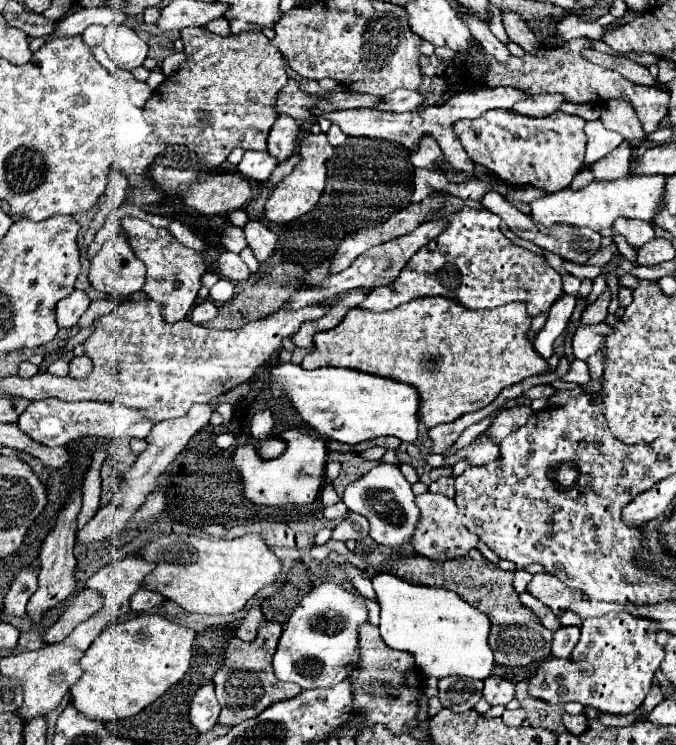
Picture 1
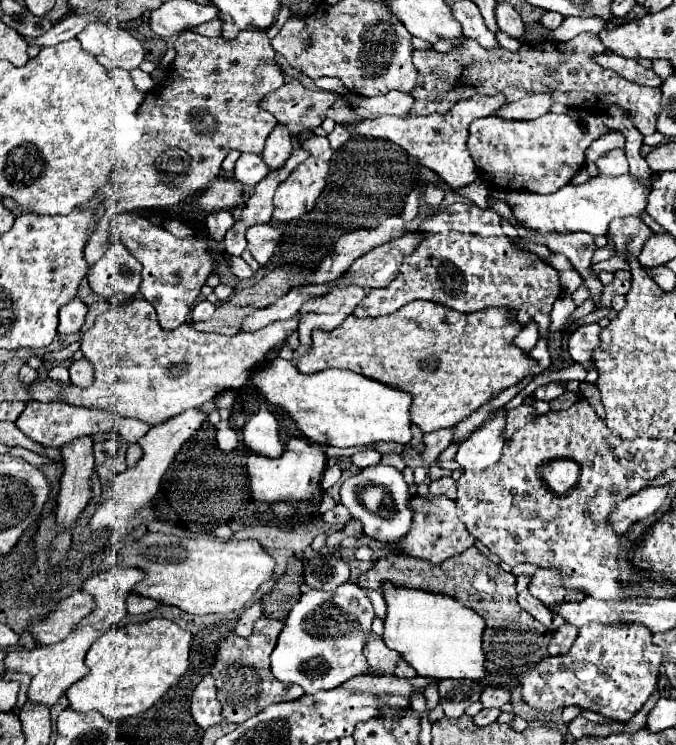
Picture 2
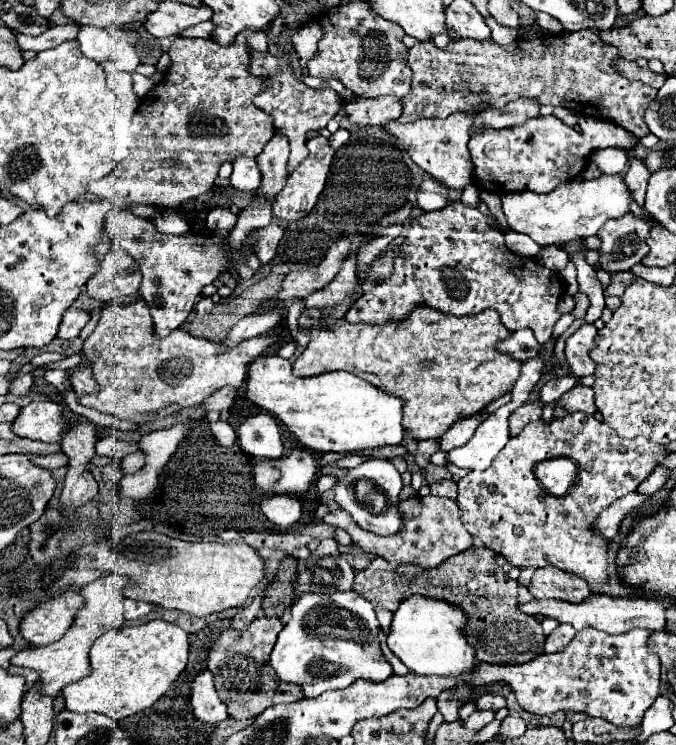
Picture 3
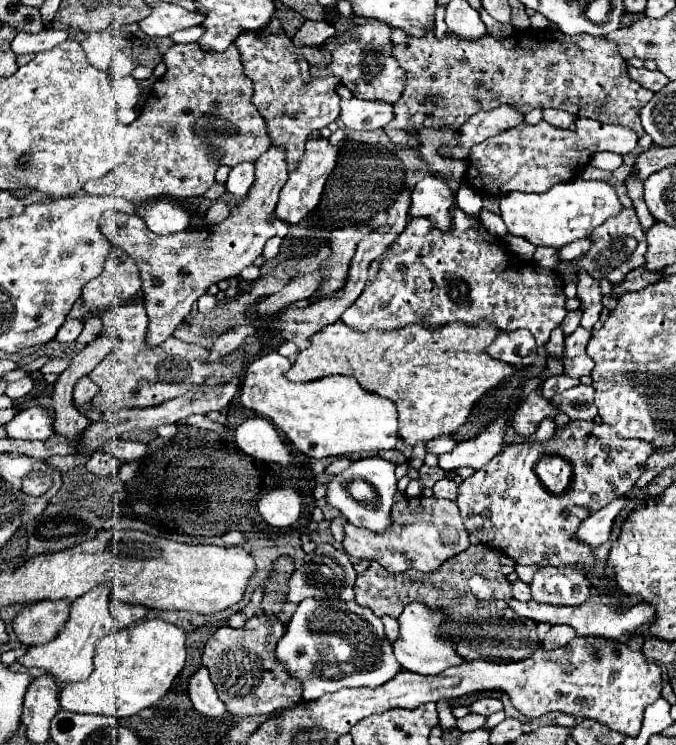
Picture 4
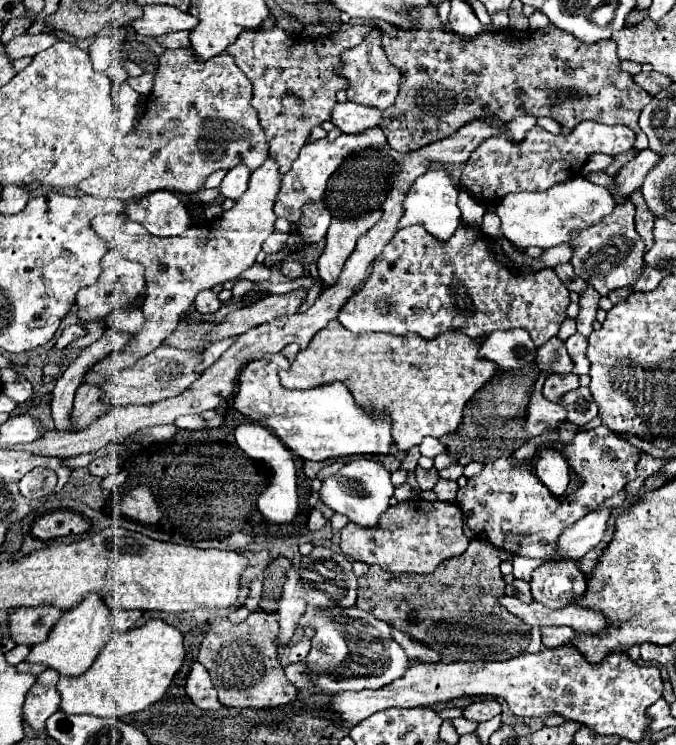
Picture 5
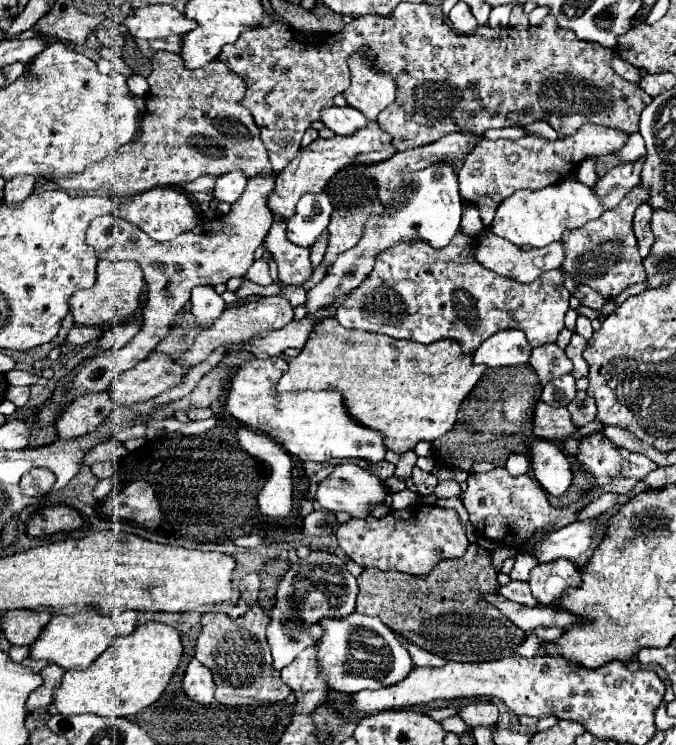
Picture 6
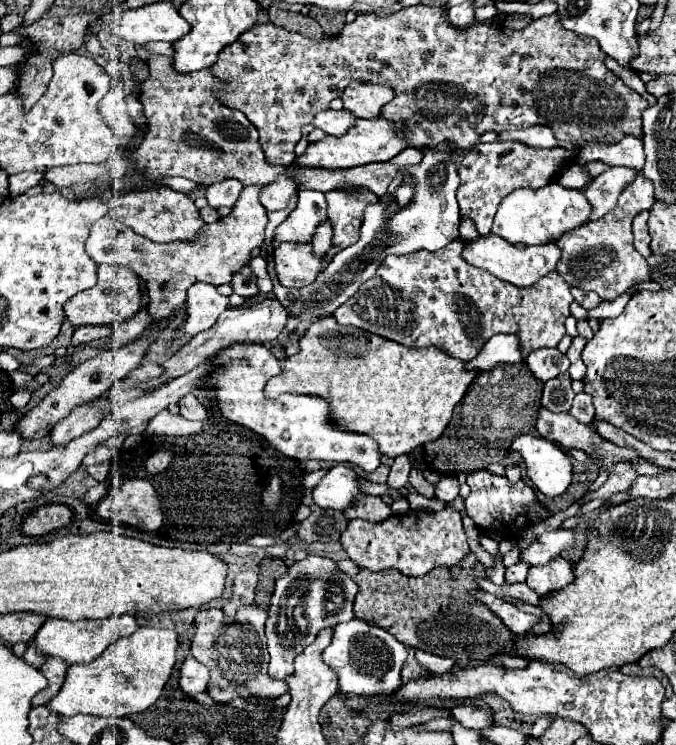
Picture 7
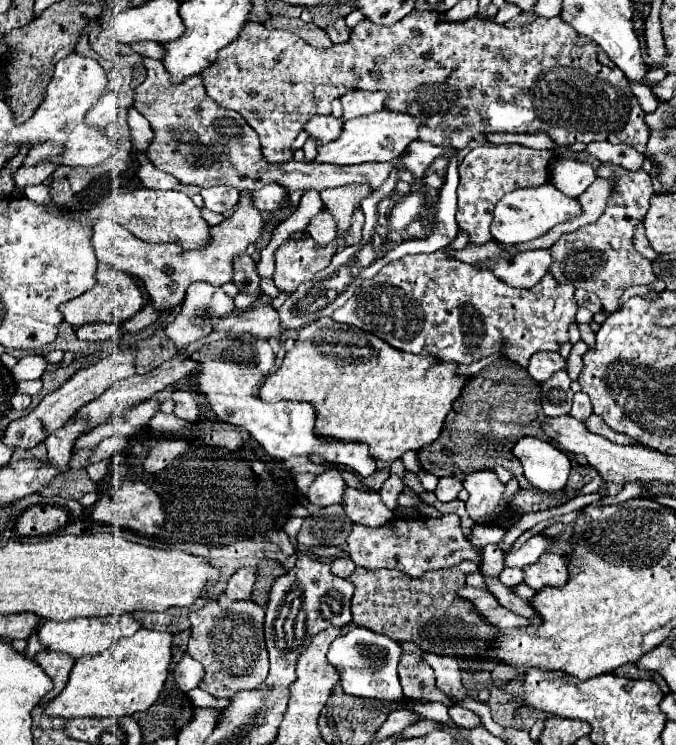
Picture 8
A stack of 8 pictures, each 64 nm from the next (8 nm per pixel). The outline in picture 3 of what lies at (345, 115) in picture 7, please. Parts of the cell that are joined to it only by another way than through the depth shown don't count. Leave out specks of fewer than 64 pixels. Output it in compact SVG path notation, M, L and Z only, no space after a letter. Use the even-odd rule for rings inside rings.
M352 96L344 102L344 112L348 120L362 128L384 126L390 120L400 116L400 100L394 96L380 96L380 98L358 98Z

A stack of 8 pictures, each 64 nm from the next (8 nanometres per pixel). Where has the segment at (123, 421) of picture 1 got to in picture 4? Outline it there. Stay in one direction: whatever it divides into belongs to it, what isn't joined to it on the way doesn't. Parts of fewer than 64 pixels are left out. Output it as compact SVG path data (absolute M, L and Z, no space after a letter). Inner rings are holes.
M34 406L18 412L4 428L6 436L14 440L48 440L54 434L54 418L46 408Z

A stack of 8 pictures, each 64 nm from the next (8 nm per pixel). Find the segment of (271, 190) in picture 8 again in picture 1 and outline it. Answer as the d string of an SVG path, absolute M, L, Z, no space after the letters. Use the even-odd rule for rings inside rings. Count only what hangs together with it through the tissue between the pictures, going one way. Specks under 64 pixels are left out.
M310 134L302 140L300 144L300 156L302 160L296 164L294 172L290 176L286 176L272 192L268 204L266 204L266 220L274 222L274 224L286 224L290 220L300 218L302 214L310 212L314 208L314 204L318 202L324 184L326 184L326 162L332 158L334 148L330 146L326 134Z

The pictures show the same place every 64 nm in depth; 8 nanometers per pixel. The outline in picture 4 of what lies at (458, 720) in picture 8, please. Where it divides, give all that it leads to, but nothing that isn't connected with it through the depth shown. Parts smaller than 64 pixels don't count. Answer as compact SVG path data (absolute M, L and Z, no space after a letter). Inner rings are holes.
M480 698L470 706L470 712L480 714L480 716L490 716L498 710L502 710L502 702L496 700L496 698Z

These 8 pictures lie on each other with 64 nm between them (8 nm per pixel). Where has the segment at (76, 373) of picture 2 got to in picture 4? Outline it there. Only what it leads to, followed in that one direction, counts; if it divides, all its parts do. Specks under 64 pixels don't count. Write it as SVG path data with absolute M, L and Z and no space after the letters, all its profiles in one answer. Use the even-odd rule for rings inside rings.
M80 378L76 388L74 388L74 406L82 412L88 412L88 410L94 410L92 406L92 398L98 394L98 386L88 378Z

